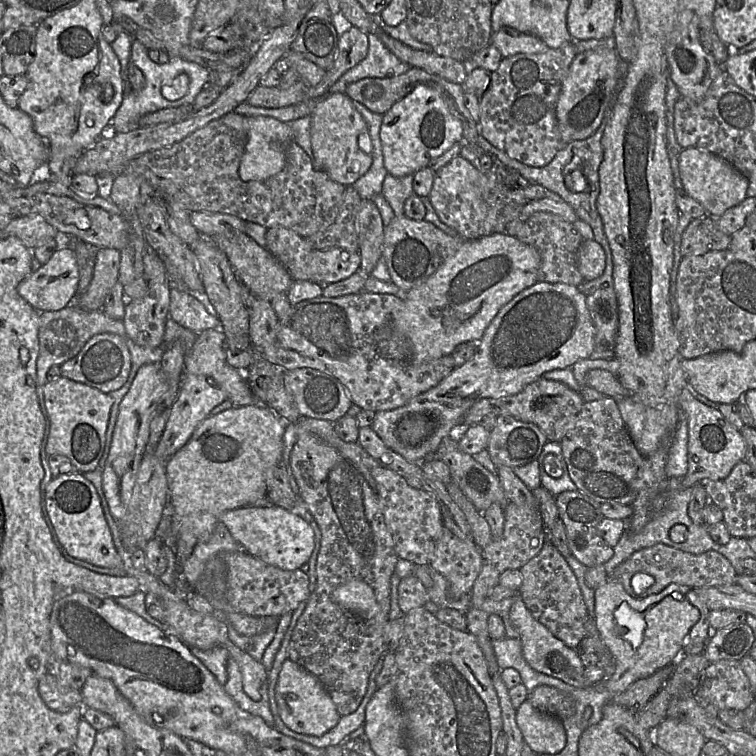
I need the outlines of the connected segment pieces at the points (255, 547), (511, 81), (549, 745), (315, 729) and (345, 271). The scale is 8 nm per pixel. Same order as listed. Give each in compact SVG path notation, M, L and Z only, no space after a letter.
M273 504L226 511L220 517L220 522L244 547L245 552L283 570L300 569L309 561L315 547L315 535L311 525L301 516Z
M573 40L556 49L549 48L543 53L519 53L503 58L499 67L491 73L488 90L480 98L480 120L478 122L481 136L492 146L503 151L509 158L532 167L548 165L563 144L556 118L556 104L570 65L577 55Z
M527 698L516 711L516 722L524 742L536 754L557 754L566 745L563 722L556 716L540 712Z
M288 658L283 662L278 676L275 699L281 720L294 732L322 736L339 722L340 715L322 683Z
M332 247L313 250L307 256L307 264L315 281L320 285L336 283L348 278L360 269L359 252Z

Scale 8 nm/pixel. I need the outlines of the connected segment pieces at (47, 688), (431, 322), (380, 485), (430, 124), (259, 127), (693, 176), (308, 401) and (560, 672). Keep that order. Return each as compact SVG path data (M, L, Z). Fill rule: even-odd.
M52 670L40 678L38 691L46 706L51 710L65 713L74 706L82 706L81 690L63 687Z
M493 233L475 240L466 240L458 251L449 258L436 272L429 276L424 282L404 293L403 301L393 313L394 329L403 335L411 346L411 362L422 364L432 360L439 359L443 356L451 355L460 344L467 342L479 343L485 330L492 320L496 317L501 308L510 302L518 293L534 285L538 281L538 272L541 264L539 252L531 245L521 242L516 237L504 233Z
M368 457L368 467L376 483L379 506L397 556L414 564L429 565L444 527L438 502L425 490L409 486L402 476L384 467L378 460Z
M417 85L383 115L380 140L387 172L394 177L404 177L426 168L431 160L442 155L455 143L463 142L463 127L461 122L451 114L437 90L426 85Z
M246 117L247 143L241 157L238 174L242 181L261 181L278 174L286 163L286 148L295 141L294 132L284 122L271 117Z
M685 148L679 154L679 172L684 191L705 209L706 215L721 216L746 197L749 180L729 162L698 148Z
M316 369L284 370L284 382L302 416L334 423L352 404L346 388L335 377Z
M517 595L510 608L510 620L519 634L522 654L526 662L534 670L558 678L576 688L586 688L583 673L585 666L580 658L578 649L568 647L563 641L555 637L543 624L537 621L520 595Z

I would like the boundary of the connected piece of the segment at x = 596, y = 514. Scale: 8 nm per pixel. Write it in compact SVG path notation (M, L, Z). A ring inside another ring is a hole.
M577 490L564 491L556 496L558 515L563 521L571 553L587 568L605 564L613 556L613 548L598 534L597 526L604 518L600 511L601 504Z

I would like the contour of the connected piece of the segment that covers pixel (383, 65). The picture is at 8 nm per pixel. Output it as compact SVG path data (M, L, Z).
M373 33L368 34L368 51L365 58L349 69L327 93L318 98L314 108L327 95L346 93L349 84L364 78L386 78L401 75L411 67L390 52Z

